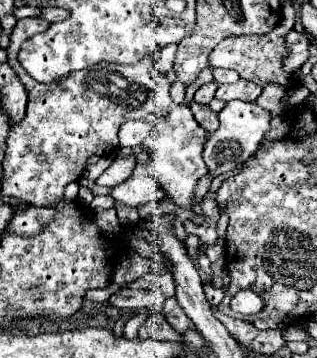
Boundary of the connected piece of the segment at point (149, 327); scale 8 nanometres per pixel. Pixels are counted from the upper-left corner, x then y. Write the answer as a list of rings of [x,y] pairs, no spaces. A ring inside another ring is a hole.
[[[150,315],[142,327],[138,329],[138,337],[140,339],[160,339],[160,341],[178,341],[180,337],[176,335],[176,331],[172,331],[170,323],[166,323],[166,319],[162,315]]]

